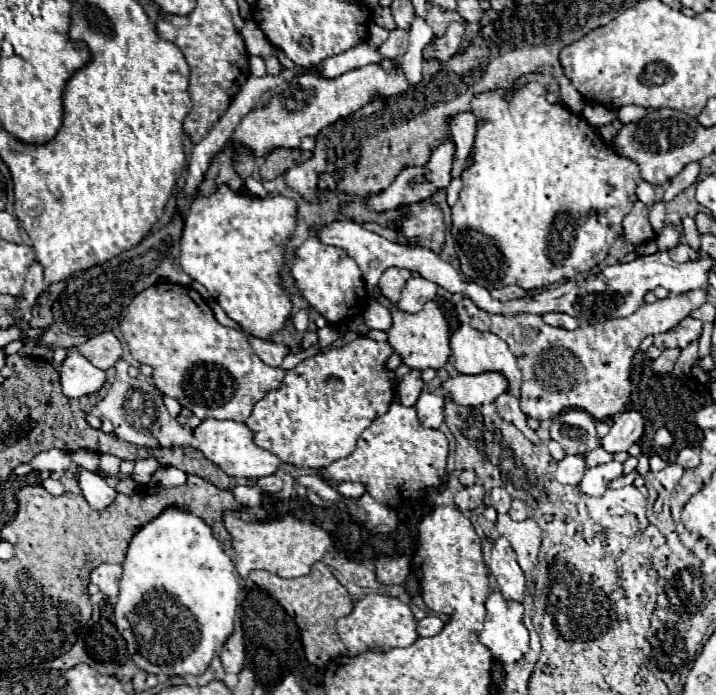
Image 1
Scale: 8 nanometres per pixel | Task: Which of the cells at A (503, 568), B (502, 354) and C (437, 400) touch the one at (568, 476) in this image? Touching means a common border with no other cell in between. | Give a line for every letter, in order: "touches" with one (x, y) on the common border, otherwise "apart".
A: apart
B: apart
C: apart

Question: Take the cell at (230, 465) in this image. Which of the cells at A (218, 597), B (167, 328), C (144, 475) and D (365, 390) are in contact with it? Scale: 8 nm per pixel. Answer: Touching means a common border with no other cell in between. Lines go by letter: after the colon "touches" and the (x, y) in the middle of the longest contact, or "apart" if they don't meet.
A: apart
B: touches (223, 419)
C: apart
D: touches (260, 446)

